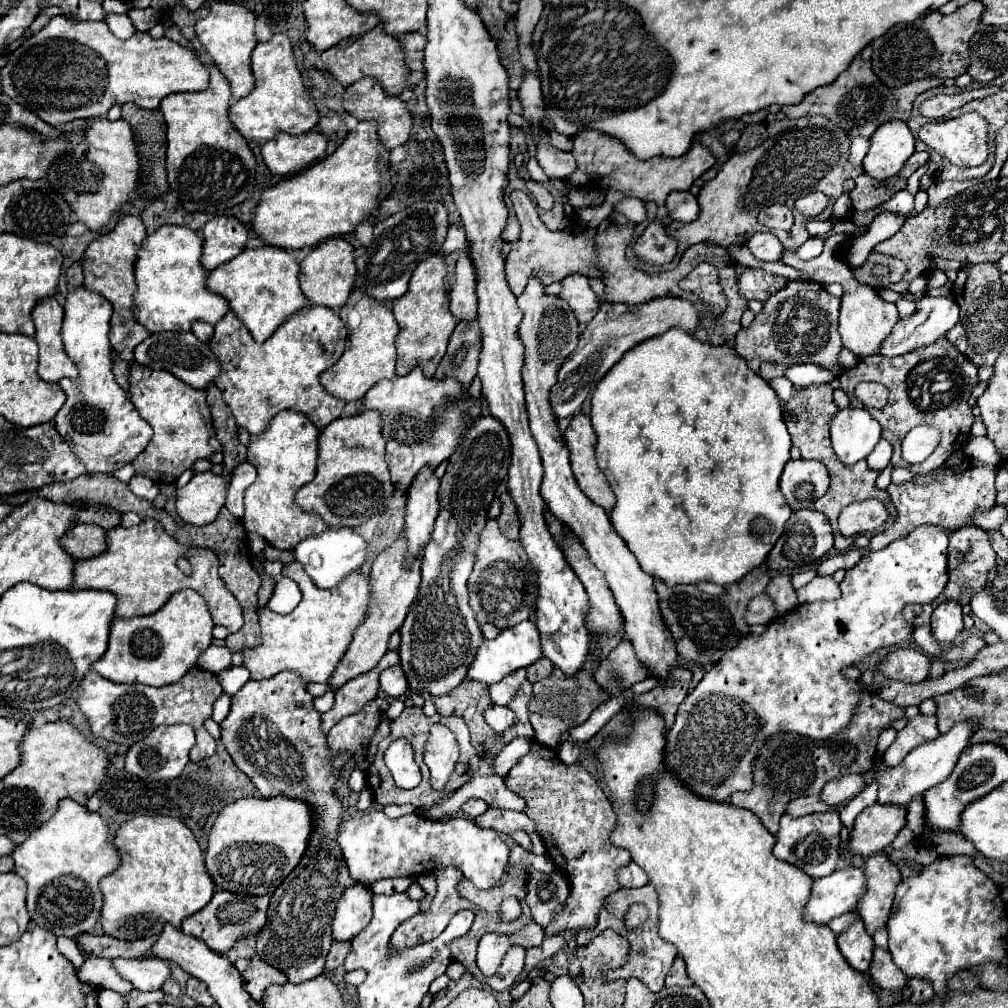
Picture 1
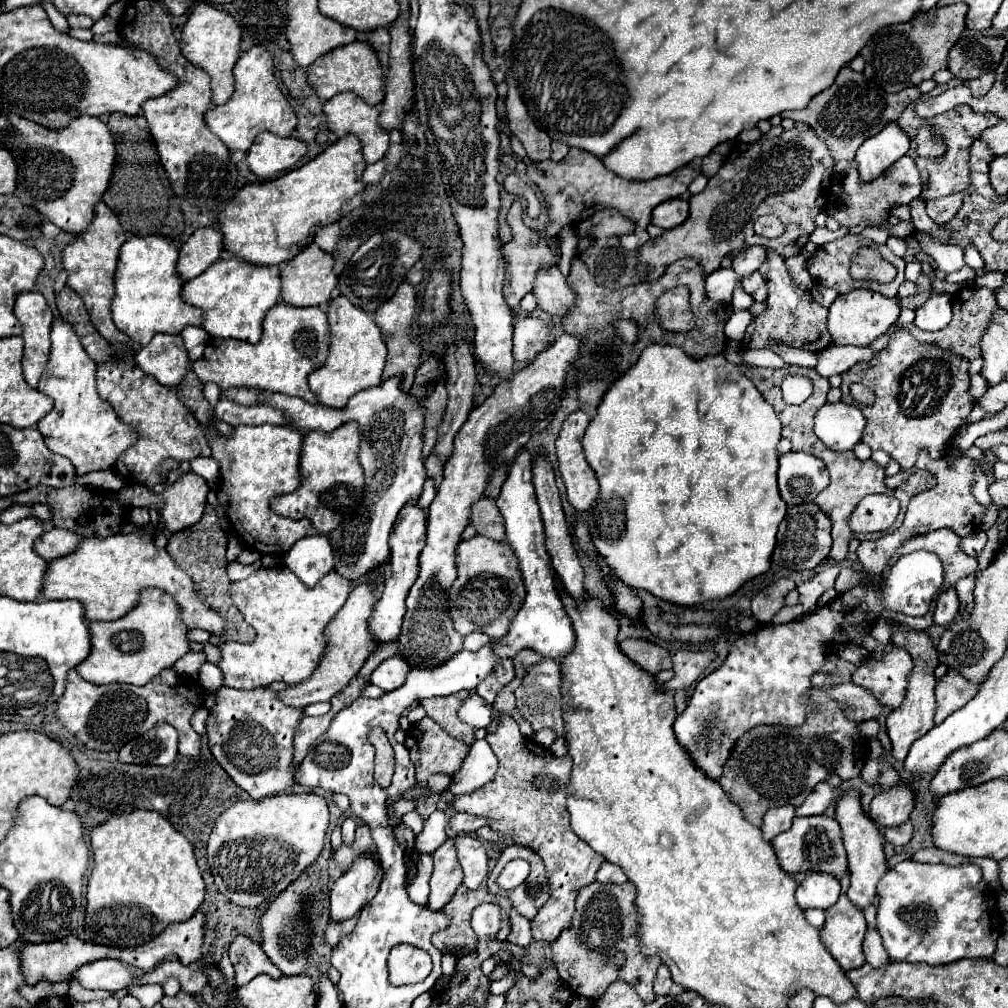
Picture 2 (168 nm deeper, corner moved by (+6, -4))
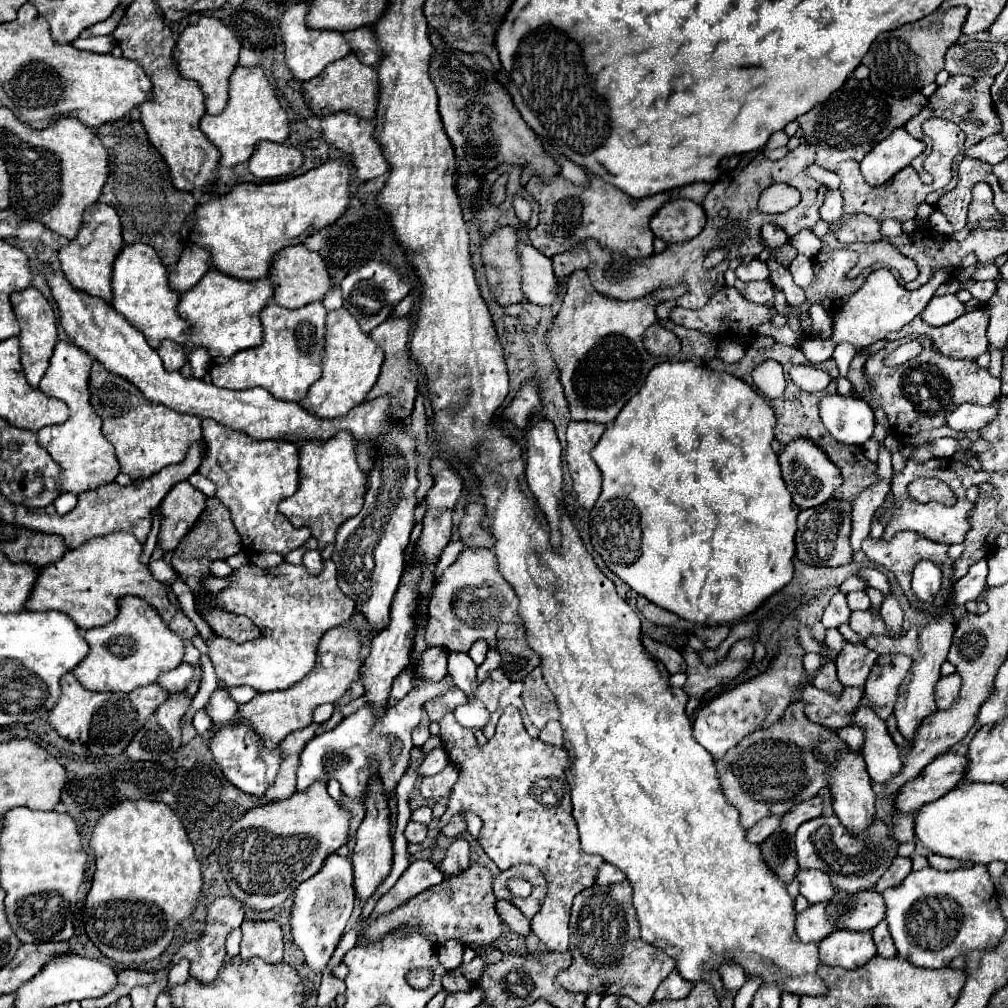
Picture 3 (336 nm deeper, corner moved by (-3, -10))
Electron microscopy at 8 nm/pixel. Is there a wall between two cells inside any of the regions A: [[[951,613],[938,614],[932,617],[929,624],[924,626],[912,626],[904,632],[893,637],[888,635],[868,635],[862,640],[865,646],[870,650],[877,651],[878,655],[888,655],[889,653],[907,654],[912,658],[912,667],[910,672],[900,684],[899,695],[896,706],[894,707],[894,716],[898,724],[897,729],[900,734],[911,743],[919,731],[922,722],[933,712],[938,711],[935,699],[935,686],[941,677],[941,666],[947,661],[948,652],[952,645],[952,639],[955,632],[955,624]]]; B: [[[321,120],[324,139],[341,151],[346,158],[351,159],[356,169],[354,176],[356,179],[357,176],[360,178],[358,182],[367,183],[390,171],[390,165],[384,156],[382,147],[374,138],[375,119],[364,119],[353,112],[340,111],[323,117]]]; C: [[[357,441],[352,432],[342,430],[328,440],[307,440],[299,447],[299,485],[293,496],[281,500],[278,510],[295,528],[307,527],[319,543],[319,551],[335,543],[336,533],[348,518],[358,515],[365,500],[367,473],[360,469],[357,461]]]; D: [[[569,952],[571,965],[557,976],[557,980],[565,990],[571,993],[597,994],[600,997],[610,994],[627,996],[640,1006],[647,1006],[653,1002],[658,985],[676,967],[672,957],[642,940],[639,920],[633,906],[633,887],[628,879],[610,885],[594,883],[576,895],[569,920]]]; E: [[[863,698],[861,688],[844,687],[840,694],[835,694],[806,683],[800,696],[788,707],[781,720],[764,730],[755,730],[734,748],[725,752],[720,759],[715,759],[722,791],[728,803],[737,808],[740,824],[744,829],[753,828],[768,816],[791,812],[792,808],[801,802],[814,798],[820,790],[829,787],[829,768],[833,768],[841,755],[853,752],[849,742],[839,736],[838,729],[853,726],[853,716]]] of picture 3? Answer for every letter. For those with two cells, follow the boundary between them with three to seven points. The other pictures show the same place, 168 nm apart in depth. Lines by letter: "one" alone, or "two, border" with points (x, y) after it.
A: one
B: one
C: one
D: one
E: two, border (799, 696), (804, 703), (804, 712), (810, 719), (837, 730)

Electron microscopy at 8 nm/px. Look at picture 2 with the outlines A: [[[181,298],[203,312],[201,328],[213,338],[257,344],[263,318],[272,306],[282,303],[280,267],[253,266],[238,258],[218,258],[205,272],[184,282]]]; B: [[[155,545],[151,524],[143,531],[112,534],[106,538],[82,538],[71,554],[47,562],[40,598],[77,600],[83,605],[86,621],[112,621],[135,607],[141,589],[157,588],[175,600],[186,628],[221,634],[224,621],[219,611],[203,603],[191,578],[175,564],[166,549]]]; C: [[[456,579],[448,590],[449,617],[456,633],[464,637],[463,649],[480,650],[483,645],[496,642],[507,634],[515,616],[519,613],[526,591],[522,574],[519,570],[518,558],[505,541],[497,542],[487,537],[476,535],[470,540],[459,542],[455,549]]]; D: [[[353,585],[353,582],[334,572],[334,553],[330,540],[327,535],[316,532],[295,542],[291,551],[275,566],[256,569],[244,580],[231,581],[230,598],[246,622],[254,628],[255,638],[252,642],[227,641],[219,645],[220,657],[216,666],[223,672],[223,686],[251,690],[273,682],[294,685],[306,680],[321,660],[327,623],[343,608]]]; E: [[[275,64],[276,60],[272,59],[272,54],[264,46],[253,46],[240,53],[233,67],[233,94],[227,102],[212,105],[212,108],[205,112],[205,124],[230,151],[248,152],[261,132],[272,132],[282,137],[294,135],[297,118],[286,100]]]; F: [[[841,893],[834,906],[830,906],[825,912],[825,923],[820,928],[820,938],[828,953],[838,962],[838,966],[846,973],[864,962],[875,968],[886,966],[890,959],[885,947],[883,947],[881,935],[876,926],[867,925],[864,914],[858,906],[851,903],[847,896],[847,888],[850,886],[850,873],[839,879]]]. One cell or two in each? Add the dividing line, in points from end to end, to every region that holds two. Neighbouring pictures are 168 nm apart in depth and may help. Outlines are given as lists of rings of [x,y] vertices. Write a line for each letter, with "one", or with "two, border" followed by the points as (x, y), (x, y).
A: one
B: one
C: two, border (464, 637), (476, 630), (483, 633), (491, 641)
D: two, border (281, 561), (307, 586), (313, 585), (328, 571), (333, 571)
E: one
F: two, border (867, 925), (861, 945), (866, 961)

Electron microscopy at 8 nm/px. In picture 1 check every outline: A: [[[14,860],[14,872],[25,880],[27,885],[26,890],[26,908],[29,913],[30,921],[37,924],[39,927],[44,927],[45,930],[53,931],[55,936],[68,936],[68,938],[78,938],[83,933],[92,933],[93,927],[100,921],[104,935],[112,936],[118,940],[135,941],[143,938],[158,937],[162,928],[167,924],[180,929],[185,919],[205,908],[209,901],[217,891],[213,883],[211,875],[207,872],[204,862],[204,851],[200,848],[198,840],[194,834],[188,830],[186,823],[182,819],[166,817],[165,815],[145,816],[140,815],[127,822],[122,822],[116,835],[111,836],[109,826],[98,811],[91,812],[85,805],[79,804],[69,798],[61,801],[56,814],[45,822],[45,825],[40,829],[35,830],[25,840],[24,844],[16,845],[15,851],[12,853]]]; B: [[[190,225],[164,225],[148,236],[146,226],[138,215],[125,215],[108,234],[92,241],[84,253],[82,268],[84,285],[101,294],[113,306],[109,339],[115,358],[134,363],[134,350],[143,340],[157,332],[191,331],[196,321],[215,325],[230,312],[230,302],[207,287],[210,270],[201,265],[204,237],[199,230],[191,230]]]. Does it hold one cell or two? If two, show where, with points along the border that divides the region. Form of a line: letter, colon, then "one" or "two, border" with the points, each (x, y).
A: two, border (114, 836), (113, 843), (121, 861), (113, 871), (99, 882), (102, 898), (100, 920)
B: two, border (148, 237), (138, 248), (134, 262), (136, 289), (132, 304), (136, 319), (152, 332)

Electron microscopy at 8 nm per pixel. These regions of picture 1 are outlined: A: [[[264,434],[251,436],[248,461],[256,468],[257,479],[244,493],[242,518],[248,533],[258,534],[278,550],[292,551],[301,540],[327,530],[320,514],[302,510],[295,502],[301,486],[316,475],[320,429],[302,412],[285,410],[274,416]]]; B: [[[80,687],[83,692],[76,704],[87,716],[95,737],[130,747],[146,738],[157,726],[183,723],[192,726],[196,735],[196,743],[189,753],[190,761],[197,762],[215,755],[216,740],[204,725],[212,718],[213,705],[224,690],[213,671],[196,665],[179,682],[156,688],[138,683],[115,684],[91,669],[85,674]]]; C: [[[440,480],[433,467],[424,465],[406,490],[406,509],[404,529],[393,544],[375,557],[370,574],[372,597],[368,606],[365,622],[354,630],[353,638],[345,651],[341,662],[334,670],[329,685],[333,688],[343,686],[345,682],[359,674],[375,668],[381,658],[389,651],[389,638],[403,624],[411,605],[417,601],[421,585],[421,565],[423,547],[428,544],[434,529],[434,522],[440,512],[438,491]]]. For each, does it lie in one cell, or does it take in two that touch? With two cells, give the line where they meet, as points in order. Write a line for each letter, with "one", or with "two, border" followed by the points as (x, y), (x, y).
A: one
B: one
C: two, border (402, 530), (407, 543), (406, 560), (409, 563), (411, 562), (420, 549)

